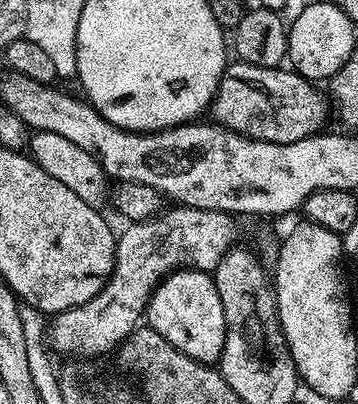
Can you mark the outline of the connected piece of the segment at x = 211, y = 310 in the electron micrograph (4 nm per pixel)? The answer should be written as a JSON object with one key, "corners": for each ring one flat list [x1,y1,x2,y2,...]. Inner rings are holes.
{"corners":[[173,271,156,286,148,303,146,323,184,355,199,363,215,364,226,337,226,317,222,313,222,297,218,297,215,278,207,271]]}

